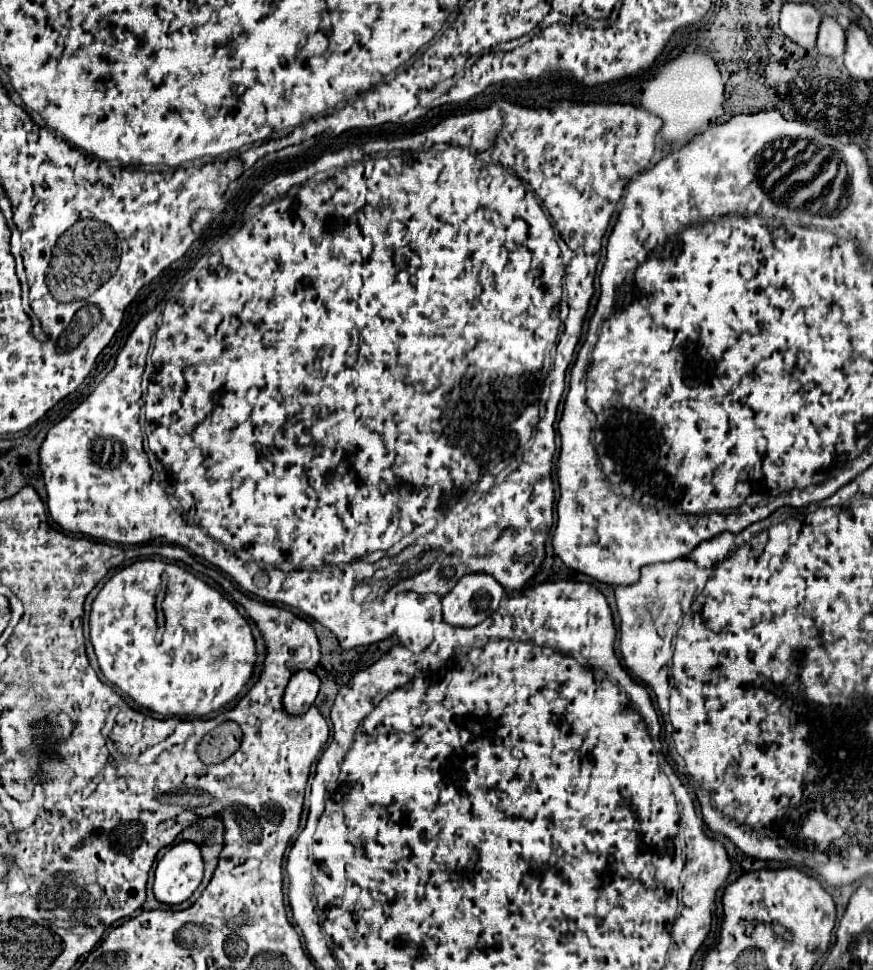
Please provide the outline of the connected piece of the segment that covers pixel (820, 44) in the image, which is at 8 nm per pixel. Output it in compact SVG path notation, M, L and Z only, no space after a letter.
M823 17L821 27L819 27L819 37L817 37L817 49L825 57L831 59L841 59L845 53L845 29L837 23L835 17Z

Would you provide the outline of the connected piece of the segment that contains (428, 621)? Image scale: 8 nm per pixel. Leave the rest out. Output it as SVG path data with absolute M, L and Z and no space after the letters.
M403 593L397 603L397 621L399 644L395 647L407 647L413 655L421 655L431 647L439 625L445 623L441 599L435 595L423 597L417 593Z

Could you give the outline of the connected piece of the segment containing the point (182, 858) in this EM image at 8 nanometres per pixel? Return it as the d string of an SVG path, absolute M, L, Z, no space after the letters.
M175 843L157 863L153 893L161 903L177 905L193 895L203 877L203 855L197 843Z

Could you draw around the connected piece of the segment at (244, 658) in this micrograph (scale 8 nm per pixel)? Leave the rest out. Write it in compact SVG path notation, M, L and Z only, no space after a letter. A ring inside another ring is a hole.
M145 559L119 569L93 601L89 625L91 643L105 679L127 693L137 705L163 717L211 715L231 703L255 671L257 649L247 619L217 589L175 563ZM163 579L167 579L167 591L161 603L165 623L159 627L155 597Z

